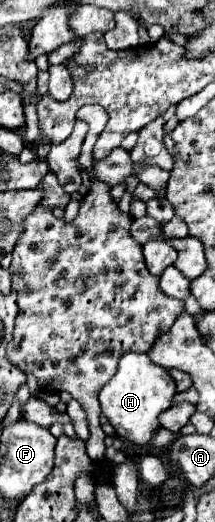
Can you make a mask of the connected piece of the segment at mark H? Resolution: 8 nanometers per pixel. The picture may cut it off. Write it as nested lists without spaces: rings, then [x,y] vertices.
[[[125,353],[119,361],[115,377],[99,393],[101,409],[115,433],[135,445],[149,445],[155,433],[161,429],[159,415],[173,405],[175,381],[167,369],[155,365],[145,353]]]

